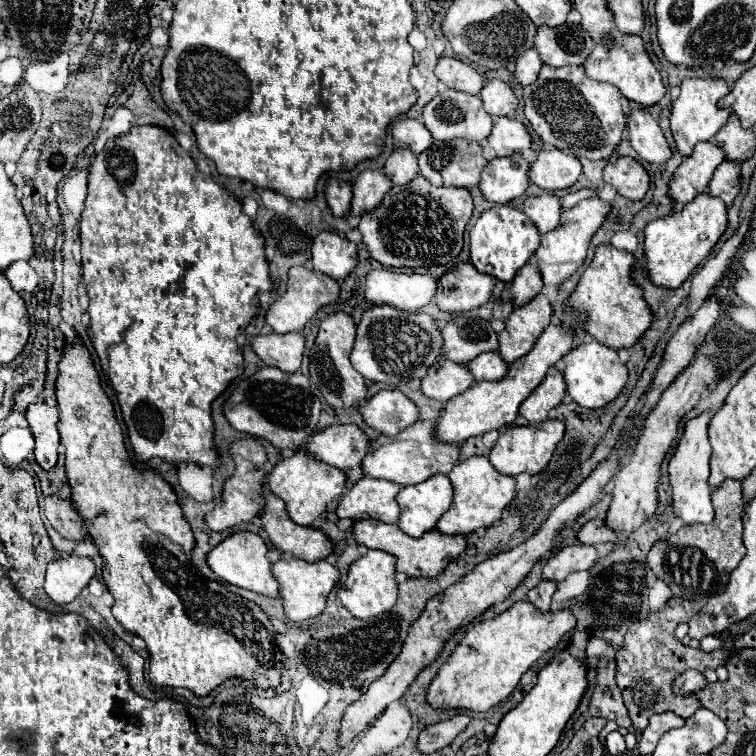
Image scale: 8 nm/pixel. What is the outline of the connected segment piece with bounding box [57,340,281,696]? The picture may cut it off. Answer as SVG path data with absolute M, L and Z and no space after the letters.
M77 340L67 344L59 362L57 378L57 402L59 402L59 434L65 446L65 470L73 490L73 502L83 518L85 530L93 536L105 564L103 580L115 598L111 608L117 622L137 632L151 652L149 678L157 686L189 688L197 696L207 696L227 678L249 678L259 688L279 686L279 660L281 652L275 642L275 628L269 616L251 600L245 600L229 592L221 582L201 578L197 582L191 550L195 538L189 522L183 518L183 510L177 504L173 488L153 470L137 470L129 462L129 454L123 440L123 430L115 418L113 404L99 384L99 376L93 368L89 350Z

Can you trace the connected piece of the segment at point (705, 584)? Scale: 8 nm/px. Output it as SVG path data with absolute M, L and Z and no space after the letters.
M726 479L719 488L711 493L715 517L711 524L683 526L671 538L657 542L647 554L653 572L667 582L673 596L701 596L709 598L717 588L729 582L729 572L737 568L745 556L743 546L743 488L739 480Z

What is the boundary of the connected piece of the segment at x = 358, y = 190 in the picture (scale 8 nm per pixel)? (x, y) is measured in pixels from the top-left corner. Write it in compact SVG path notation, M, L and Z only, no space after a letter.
M365 170L353 184L353 200L351 200L351 216L363 216L381 204L383 196L391 188L391 180L383 174L383 170Z

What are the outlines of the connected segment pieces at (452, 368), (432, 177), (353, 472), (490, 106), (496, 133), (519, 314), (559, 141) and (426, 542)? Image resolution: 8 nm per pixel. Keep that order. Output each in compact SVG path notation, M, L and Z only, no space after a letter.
M445 360L443 364L437 364L437 368L431 368L421 380L421 390L433 400L447 402L453 396L463 394L473 384L473 380L475 378L465 364Z
M453 138L449 142L435 142L431 148L419 154L419 172L435 186L461 186L475 188L485 168L487 158L483 156L483 146L479 142L469 142L465 138Z
M345 424L345 426L329 426L317 432L311 438L307 450L325 464L343 470L349 482L355 484L365 476L361 462L363 456L369 452L369 446L371 440L359 426Z
M487 80L481 90L481 100L485 104L485 110L497 118L497 116L513 116L517 110L517 96L513 94L511 86L501 80Z
M497 118L487 142L497 156L511 156L531 148L531 136L527 128L515 118Z
M543 294L515 308L505 322L505 330L499 334L499 354L503 356L503 360L511 364L527 354L541 332L549 326L551 314L553 306Z
M543 64L539 78L523 90L525 118L545 144L567 148L571 154L589 160L607 160L621 142L627 124L621 110L621 96L617 86L589 80L583 66L553 68Z
M373 518L367 520L359 520L353 524L353 538L367 546L367 548L375 548L375 550L383 550L387 554L393 554L397 558L397 572L405 572L409 578L413 576L425 576L425 578L435 578L439 576L445 566L455 560L467 546L465 536L455 534L455 536L447 536L439 530L429 530L425 532L421 538L411 538L405 532L401 532L401 528L397 524L385 524Z

